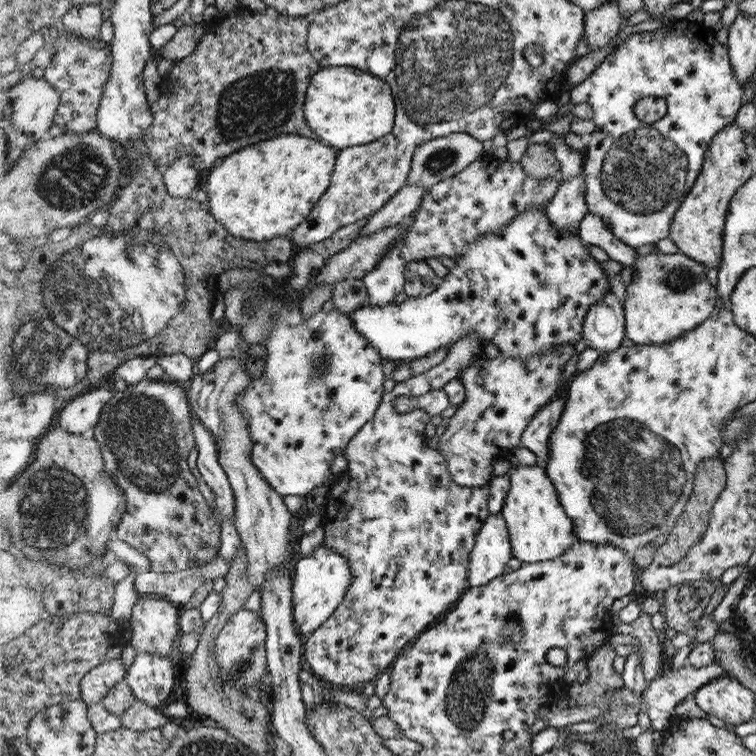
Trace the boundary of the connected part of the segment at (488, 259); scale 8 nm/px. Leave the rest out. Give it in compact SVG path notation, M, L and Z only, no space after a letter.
M546 206L521 212L505 228L488 232L486 237L468 245L454 260L456 266L448 271L432 294L409 297L400 304L388 303L386 306L366 303L348 314L357 331L380 351L382 357L398 361L419 359L449 344L452 346L466 335L474 335L481 344L486 340L496 344L504 356L537 358L552 352L554 347L580 340L590 308L611 291L608 275L589 253L588 244L582 242L576 232L557 228L548 216Z

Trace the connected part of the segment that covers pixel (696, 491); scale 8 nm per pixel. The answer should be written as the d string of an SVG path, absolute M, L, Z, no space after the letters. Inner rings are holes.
M722 458L707 459L698 465L696 476L694 476L693 494L685 504L685 510L677 520L676 526L668 533L665 543L656 549L653 565L670 567L685 558L709 526L709 517L712 515L713 507L721 497L721 492L727 482L728 474Z

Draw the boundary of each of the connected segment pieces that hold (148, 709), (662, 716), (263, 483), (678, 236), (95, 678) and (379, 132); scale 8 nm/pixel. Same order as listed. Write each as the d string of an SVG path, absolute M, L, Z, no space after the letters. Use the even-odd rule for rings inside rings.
M136 699L130 710L121 715L123 726L138 731L162 728L170 722L160 707L150 706L145 700Z
M717 660L712 664L702 667L694 668L689 664L681 667L676 671L668 671L665 674L660 674L654 680L647 682L644 692L641 694L641 700L635 695L635 692L629 690L625 686L621 688L620 691L616 691L613 695L609 696L609 704L631 704L634 708L645 708L646 715L650 717L651 726L654 731L665 731L669 726L672 720L675 717L674 708L675 706L688 694L695 693L700 688L704 687L706 683L713 682L714 679L718 677L723 677L724 675L729 675L728 671L724 665L719 664Z
M246 353L221 359L215 370L194 376L188 389L193 412L214 433L220 446L220 463L230 477L237 499L238 516L235 523L241 533L242 544L247 550L248 582L259 592L269 583L270 572L284 567L286 563L293 563L294 559L288 550L288 528L292 514L284 506L280 493L272 490L273 486L261 476L260 470L253 464L253 441L249 425L241 406L237 405L239 396L242 396L252 379L246 367L249 360L253 360L253 357Z
M737 122L729 124L718 133L710 144L710 160L706 160L706 172L698 180L698 188L692 188L690 200L682 205L682 212L676 212L669 240L678 247L680 253L697 260L708 268L718 268L724 254L724 230L728 218L729 204L746 180L752 176L752 166L742 142L742 131Z
M122 658L108 660L89 672L82 681L83 699L91 705L103 702L120 681L126 680L129 670L124 666Z
M337 66L321 67L318 76L314 76L314 88L310 88L310 100L306 102L306 120L310 120L310 128L334 146L336 150L348 147L367 145L390 134L396 124L396 97L390 92L391 85L372 73L359 68Z

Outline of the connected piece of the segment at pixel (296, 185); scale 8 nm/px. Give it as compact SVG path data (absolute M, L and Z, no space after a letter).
M280 135L230 155L206 182L211 213L233 236L250 242L290 235L329 190L337 160L328 146L304 136Z

